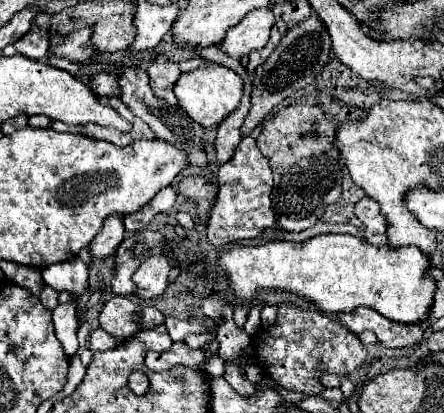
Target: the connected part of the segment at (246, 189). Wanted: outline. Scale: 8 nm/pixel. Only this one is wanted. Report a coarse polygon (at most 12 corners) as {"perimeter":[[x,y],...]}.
{"perimeter":[[252,137],[218,169],[208,241],[276,227],[272,173]]}

